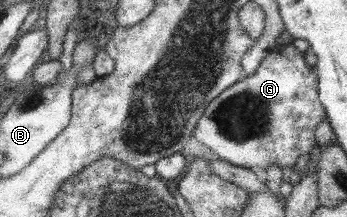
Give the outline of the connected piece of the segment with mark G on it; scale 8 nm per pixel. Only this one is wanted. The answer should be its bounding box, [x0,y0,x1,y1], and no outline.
[194,44,326,169]

